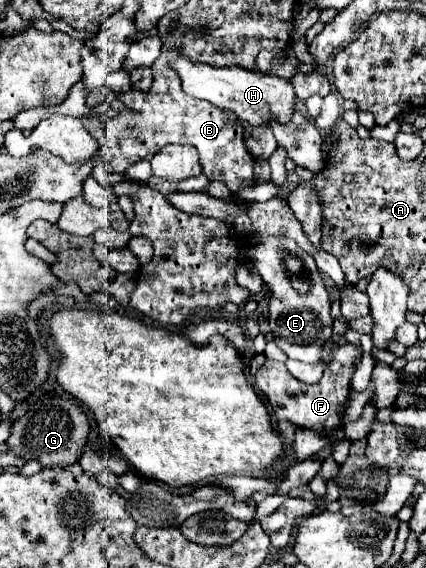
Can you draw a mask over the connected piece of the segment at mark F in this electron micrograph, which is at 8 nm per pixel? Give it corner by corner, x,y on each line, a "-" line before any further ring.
344,345
340,347
340,351
334,355
334,359
326,365
326,371
320,379
320,383
316,385
306,385
302,381
298,381
296,377
292,377
286,369
284,363
278,361
266,361
254,375
256,387
258,391
272,401
272,409
276,419
286,419
298,427
304,429
312,429
316,433
322,433
324,437
334,435
340,425
344,423
344,415
348,409
348,395
350,395
350,383
352,383
352,375
354,369
360,361
360,351
354,345

